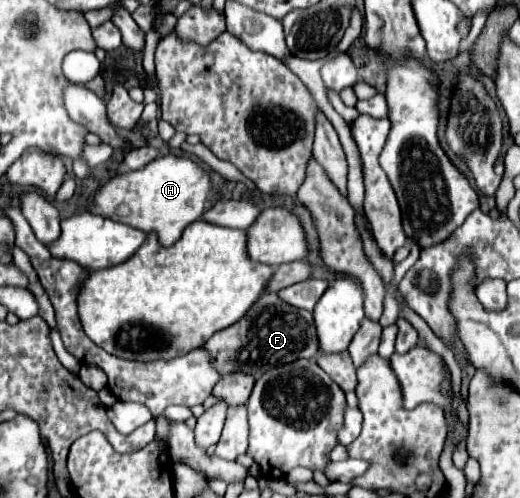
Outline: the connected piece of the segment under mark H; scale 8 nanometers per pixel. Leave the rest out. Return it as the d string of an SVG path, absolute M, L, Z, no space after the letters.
M167 155L157 157L153 163L145 165L139 171L125 171L107 181L95 195L93 213L127 223L145 233L155 229L161 245L169 247L181 237L187 225L203 217L211 195L211 177L199 163L183 155Z

